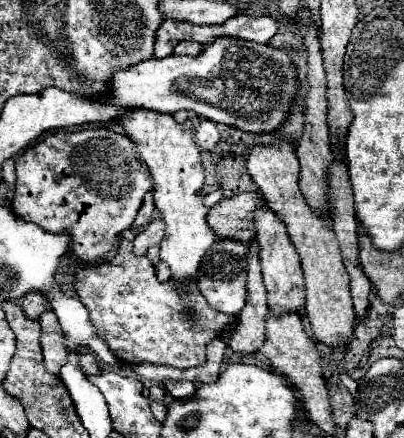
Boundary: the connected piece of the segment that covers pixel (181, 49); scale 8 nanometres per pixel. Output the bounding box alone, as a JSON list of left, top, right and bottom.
[174,39,202,55]

